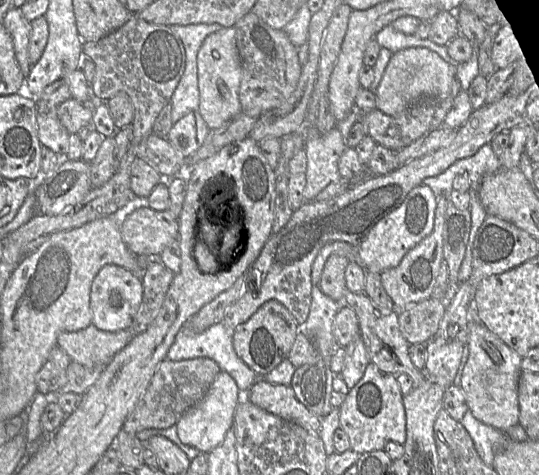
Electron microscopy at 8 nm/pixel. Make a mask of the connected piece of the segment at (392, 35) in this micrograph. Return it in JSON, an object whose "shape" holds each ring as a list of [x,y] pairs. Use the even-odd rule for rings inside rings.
{"shape":[[[387,25],[381,29],[381,31],[376,34],[375,39],[381,48],[387,48],[393,54],[410,47],[426,47],[438,53],[446,62],[455,67],[459,64],[449,56],[446,45],[436,44],[429,38],[418,38],[414,34],[404,34],[397,31],[391,25]]]}

